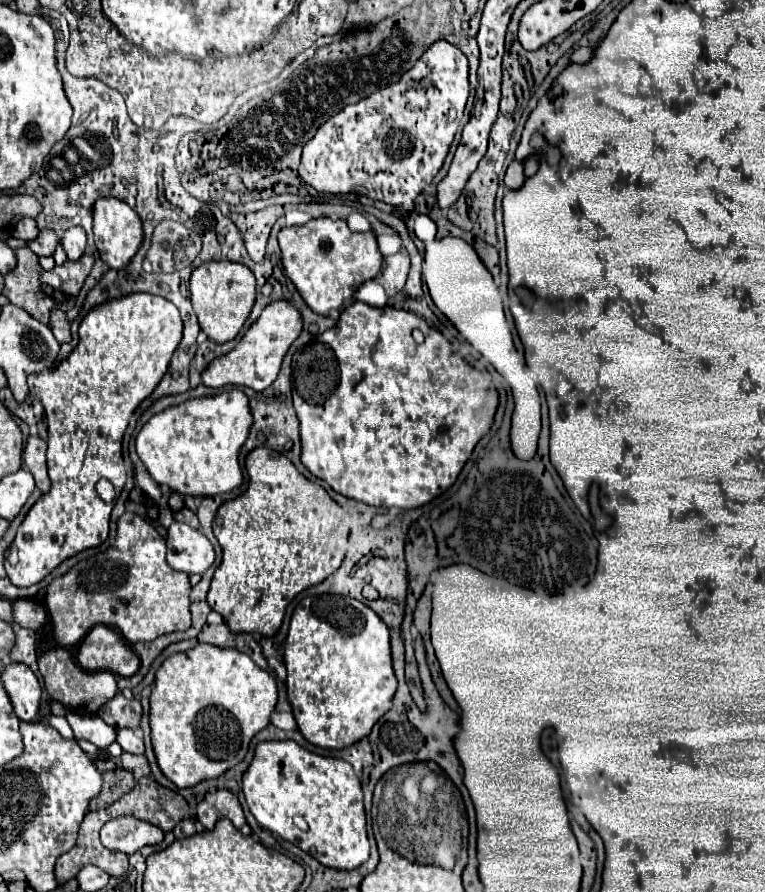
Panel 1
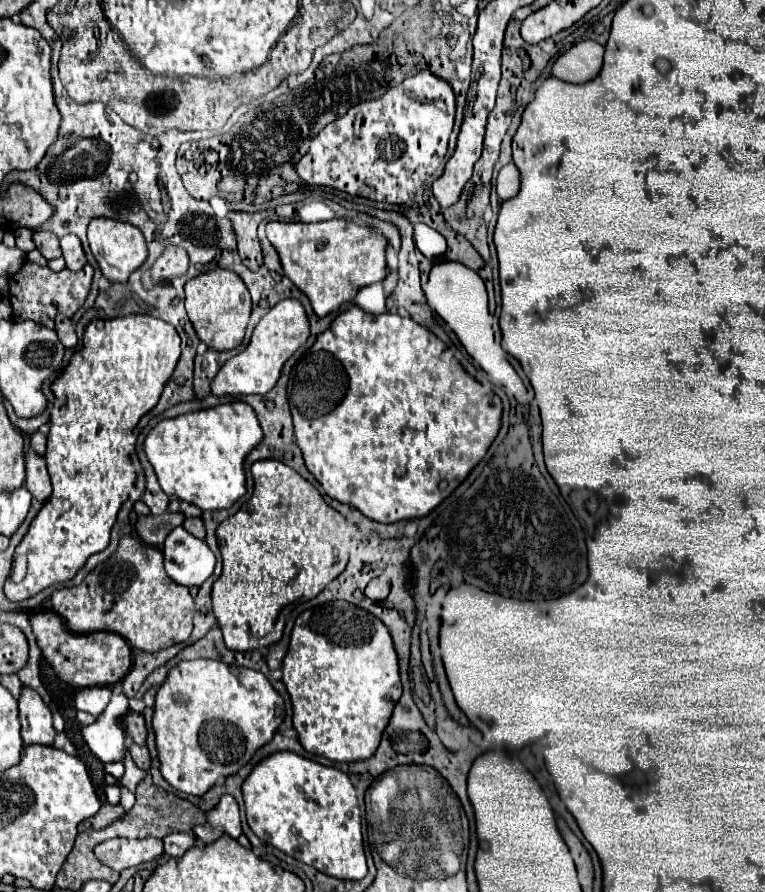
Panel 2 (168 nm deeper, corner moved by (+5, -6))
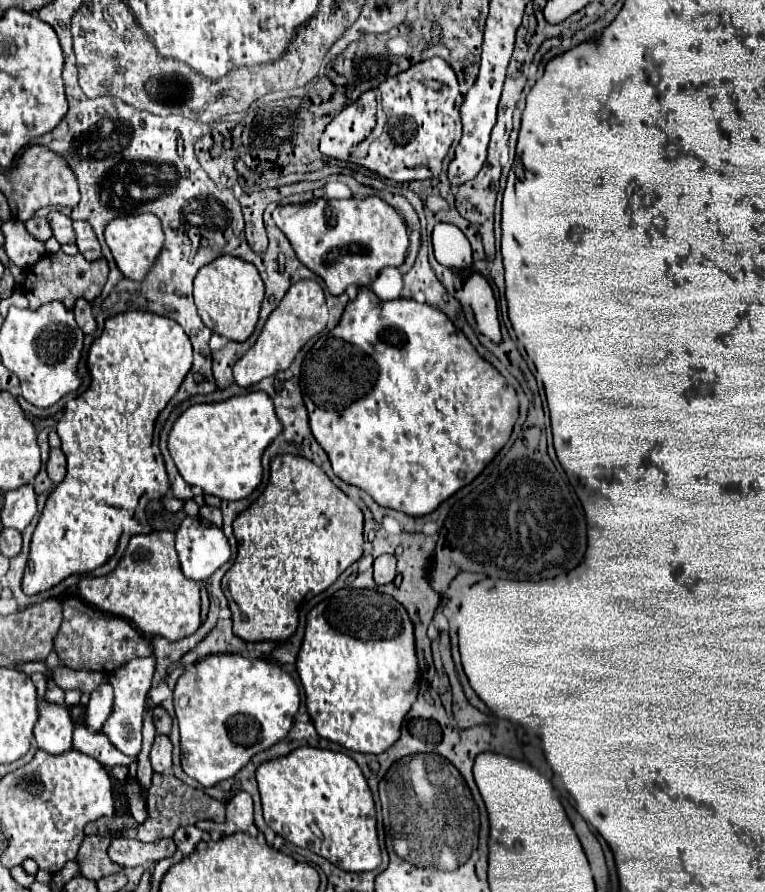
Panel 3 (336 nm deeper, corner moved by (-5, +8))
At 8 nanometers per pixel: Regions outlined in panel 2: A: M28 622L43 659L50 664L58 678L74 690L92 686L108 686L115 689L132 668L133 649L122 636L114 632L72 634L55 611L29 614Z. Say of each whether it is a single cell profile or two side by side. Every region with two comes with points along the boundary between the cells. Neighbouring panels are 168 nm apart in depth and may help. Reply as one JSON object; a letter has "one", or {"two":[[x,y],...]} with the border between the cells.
{"A":"one"}

